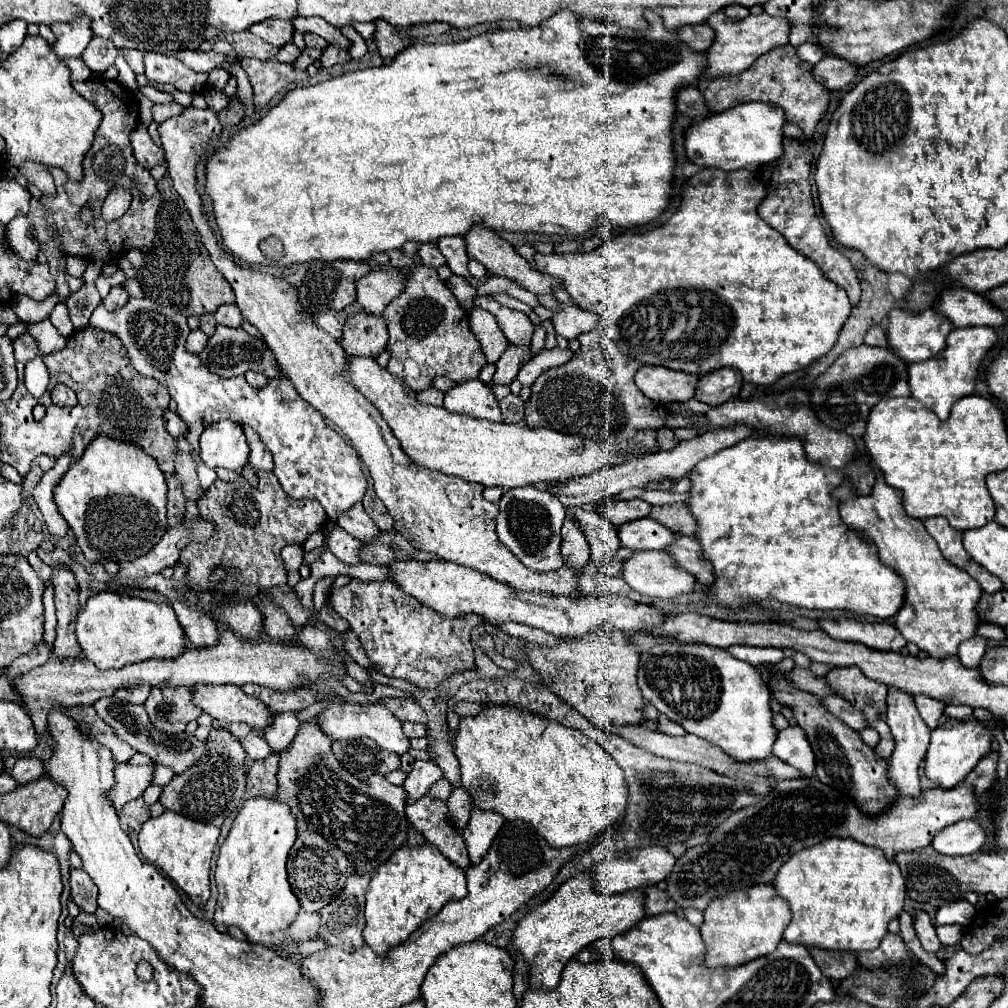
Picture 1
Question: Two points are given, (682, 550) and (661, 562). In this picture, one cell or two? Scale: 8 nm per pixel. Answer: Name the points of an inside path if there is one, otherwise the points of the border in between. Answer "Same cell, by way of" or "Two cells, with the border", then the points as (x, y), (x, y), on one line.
Two cells, with the border (666, 550), (673, 555), (675, 562), (681, 568), (693, 573), (697, 577), (699, 586)

